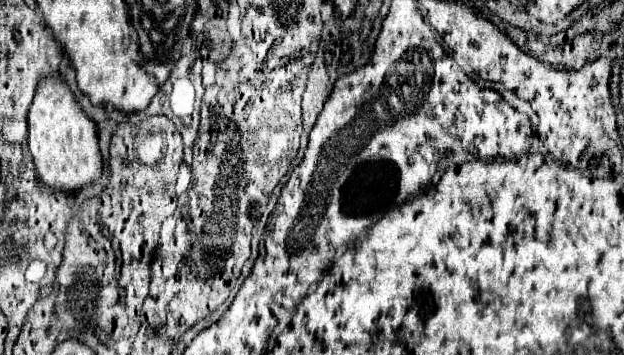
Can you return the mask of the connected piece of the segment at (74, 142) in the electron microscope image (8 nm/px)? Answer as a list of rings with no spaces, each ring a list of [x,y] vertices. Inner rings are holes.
[[[60,77],[40,81],[28,113],[28,149],[40,181],[58,193],[76,193],[102,175],[98,131]]]

